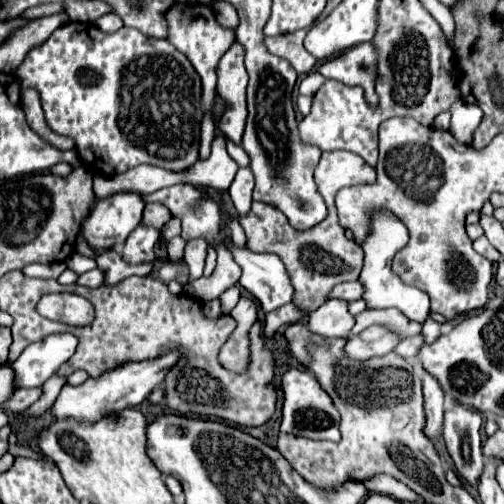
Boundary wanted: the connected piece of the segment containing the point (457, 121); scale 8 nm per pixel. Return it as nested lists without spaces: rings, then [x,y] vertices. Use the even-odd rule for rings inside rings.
[[[457,100],[451,106],[451,128],[449,128],[449,132],[461,144],[467,144],[467,142],[471,142],[471,134],[479,126],[481,116],[483,116],[483,112],[479,106],[467,106],[467,104],[463,106],[463,102]]]

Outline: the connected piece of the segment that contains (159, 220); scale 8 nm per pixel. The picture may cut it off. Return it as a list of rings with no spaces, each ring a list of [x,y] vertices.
[[[147,204],[143,212],[143,224],[161,228],[171,218],[171,212],[163,204]]]

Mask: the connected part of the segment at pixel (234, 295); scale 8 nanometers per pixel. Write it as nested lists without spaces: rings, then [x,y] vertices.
[[[233,286],[233,288],[225,290],[225,292],[223,292],[223,296],[219,296],[219,300],[221,300],[221,304],[223,304],[223,310],[225,310],[225,312],[229,312],[229,310],[239,302],[239,298],[241,298],[239,286]]]

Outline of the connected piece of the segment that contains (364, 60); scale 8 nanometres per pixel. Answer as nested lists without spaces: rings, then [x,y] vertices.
[[[373,42],[359,44],[355,48],[349,48],[339,58],[333,58],[317,68],[325,78],[339,80],[347,86],[361,86],[365,90],[365,96],[371,100],[375,82],[379,78],[377,74],[377,54]]]

